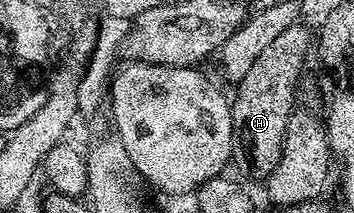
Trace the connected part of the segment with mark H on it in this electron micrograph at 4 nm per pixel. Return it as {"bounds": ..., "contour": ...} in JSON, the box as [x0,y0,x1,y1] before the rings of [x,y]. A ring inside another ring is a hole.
{"bounds":[230,22,313,181],"contour":[[[303,22],[295,23],[280,35],[260,55],[256,62],[245,73],[245,78],[234,85],[235,100],[230,101],[231,121],[233,122],[233,142],[231,143],[231,160],[233,168],[240,172],[240,177],[248,176],[251,180],[266,181],[269,174],[281,162],[281,150],[285,142],[285,134],[289,126],[289,118],[296,111],[295,87],[303,76],[303,67],[307,64],[307,51],[313,48],[313,32],[303,25]]]}

